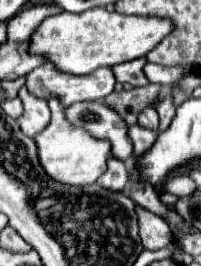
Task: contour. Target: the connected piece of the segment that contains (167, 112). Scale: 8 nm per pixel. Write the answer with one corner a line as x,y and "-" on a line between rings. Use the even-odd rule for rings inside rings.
167,90
165,100
163,100
161,104
157,104
157,112
159,112
159,116
161,116
159,132
165,132
167,126
171,124
173,116
175,116
175,112
177,112
177,106
175,106
175,102
173,102
173,92
171,92
171,90

